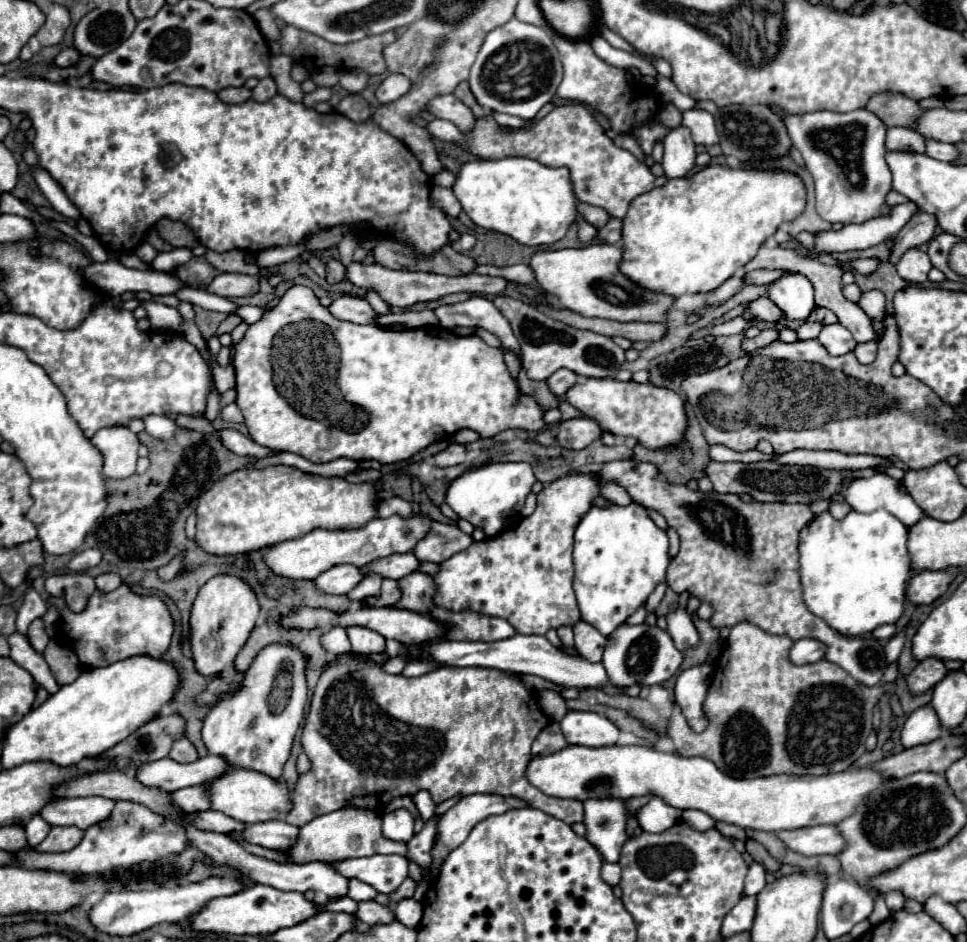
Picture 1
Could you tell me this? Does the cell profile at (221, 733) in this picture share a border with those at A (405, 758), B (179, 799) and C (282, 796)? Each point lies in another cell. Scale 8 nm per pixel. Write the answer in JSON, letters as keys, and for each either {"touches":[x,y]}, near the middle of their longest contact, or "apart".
{"A":{"touches":[304,713]},"B":"apart","C":{"touches":[257,771]}}

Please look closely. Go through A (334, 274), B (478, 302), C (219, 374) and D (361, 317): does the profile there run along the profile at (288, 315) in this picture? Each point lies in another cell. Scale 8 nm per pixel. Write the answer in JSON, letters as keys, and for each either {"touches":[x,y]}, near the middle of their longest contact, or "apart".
{"A":"apart","B":{"touches":[444,328]},"C":{"touches":[234,372]},"D":{"touches":[348,320]}}

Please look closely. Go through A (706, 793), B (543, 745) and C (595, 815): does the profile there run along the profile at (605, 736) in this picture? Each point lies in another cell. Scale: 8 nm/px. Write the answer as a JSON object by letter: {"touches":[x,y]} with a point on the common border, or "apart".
{"A":{"touches":[594,746]},"B":{"touches":[562,733]},"C":"apart"}

